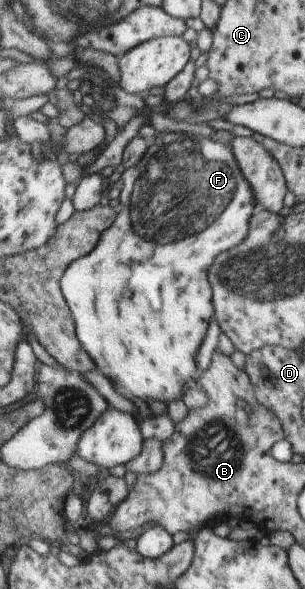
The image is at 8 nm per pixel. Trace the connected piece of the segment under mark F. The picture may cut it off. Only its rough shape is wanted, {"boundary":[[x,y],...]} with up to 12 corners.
{"boundary":[[161,133],[62,275],[118,394],[181,400],[207,270],[255,208],[230,144]]}

